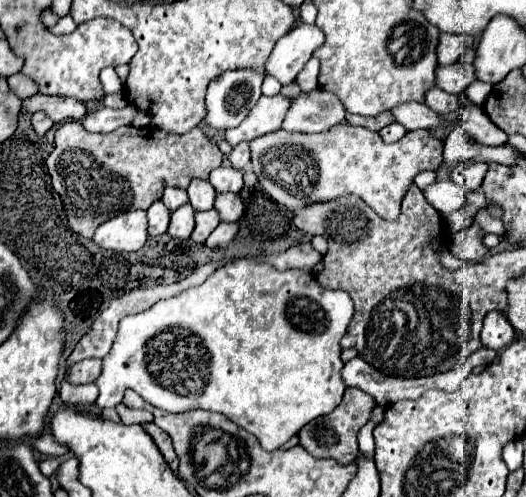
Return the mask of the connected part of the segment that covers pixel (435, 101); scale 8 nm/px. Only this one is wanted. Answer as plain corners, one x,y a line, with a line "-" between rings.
430,88
426,94
424,94
424,104
428,108
432,108
436,114
440,116
446,116
450,112
456,112
458,108
462,108
464,104
468,104
468,100
464,96
454,96
454,94
446,94
438,88

